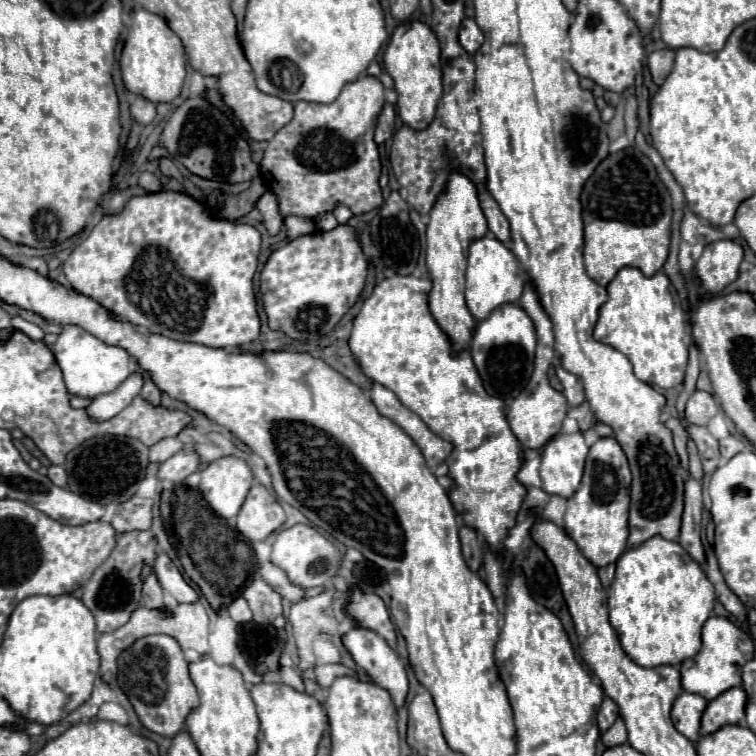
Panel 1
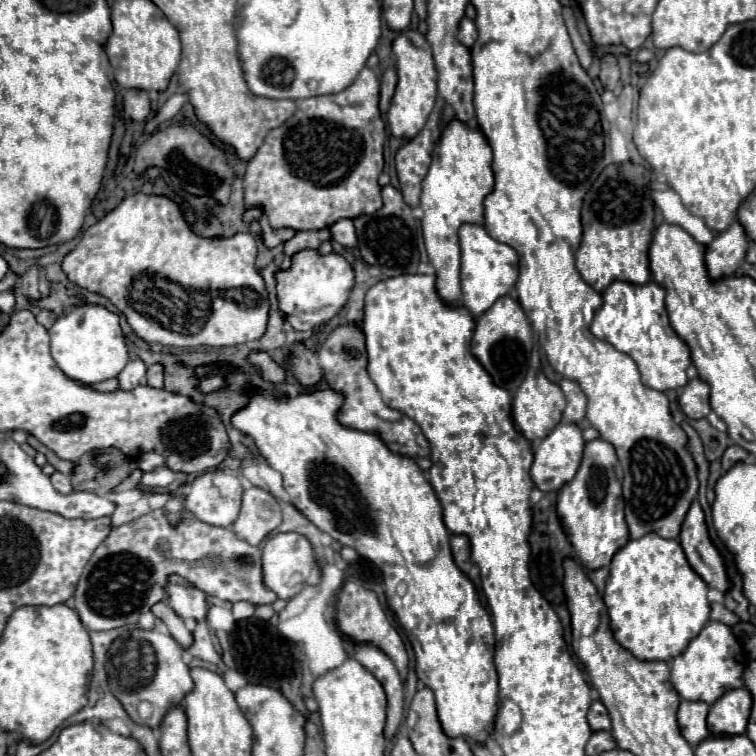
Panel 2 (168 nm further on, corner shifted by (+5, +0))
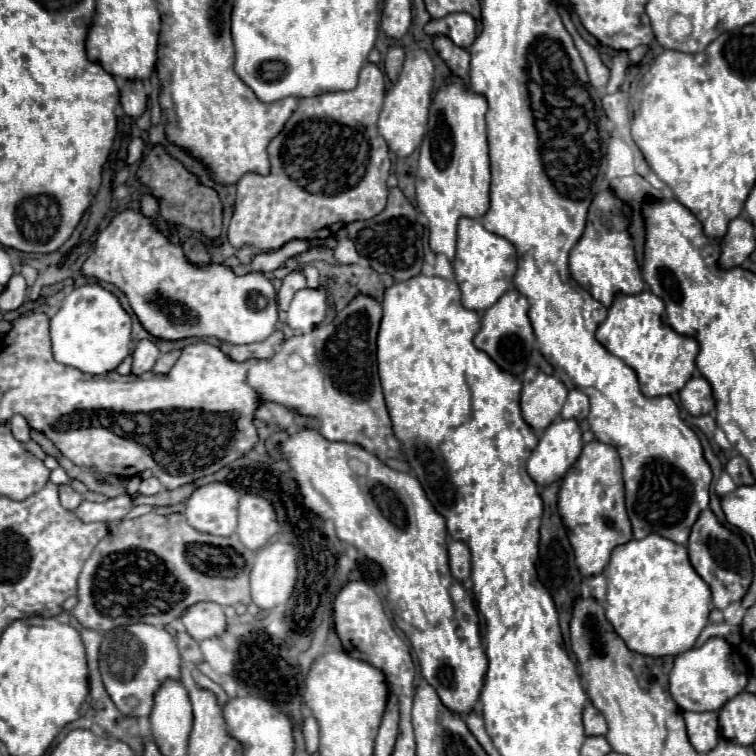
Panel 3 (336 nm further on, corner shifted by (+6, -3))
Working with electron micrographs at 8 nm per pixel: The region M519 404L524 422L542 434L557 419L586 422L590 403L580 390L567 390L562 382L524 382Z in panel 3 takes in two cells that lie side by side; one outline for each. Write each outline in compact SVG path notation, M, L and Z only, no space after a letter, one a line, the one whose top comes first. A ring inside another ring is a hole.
M524 382L519 404L524 422L536 434L561 417L568 390L562 382Z
M569 390L566 403L561 410L561 419L573 419L582 424L589 413L589 398L580 390Z

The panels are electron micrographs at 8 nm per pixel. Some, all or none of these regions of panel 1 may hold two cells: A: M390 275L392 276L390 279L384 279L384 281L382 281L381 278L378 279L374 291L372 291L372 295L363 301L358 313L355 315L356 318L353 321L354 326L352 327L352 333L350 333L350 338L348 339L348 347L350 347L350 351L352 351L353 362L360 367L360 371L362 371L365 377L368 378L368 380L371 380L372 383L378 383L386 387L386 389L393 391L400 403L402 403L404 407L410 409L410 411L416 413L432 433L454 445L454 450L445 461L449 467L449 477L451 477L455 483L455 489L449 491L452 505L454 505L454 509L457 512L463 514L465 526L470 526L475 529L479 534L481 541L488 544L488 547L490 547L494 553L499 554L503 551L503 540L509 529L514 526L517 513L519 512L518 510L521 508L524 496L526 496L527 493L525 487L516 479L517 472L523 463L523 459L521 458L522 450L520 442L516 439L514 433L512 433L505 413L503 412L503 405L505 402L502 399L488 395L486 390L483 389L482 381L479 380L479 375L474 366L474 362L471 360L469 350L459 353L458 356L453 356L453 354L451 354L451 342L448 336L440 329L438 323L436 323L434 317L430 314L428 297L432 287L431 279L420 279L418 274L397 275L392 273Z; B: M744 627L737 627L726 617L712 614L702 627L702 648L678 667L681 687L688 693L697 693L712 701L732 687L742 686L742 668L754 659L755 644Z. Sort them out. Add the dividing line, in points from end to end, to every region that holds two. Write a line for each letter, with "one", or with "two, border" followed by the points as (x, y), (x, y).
A: one
B: one

